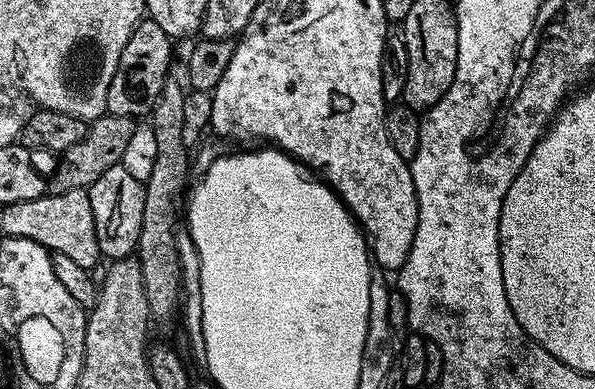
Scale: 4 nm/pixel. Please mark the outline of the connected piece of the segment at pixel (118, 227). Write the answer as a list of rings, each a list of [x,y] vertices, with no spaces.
[[[118,163],[105,170],[105,174],[86,189],[86,194],[89,206],[93,206],[93,226],[97,230],[100,253],[108,261],[128,259],[141,234],[141,214],[145,214],[144,181],[133,178],[133,174]]]

